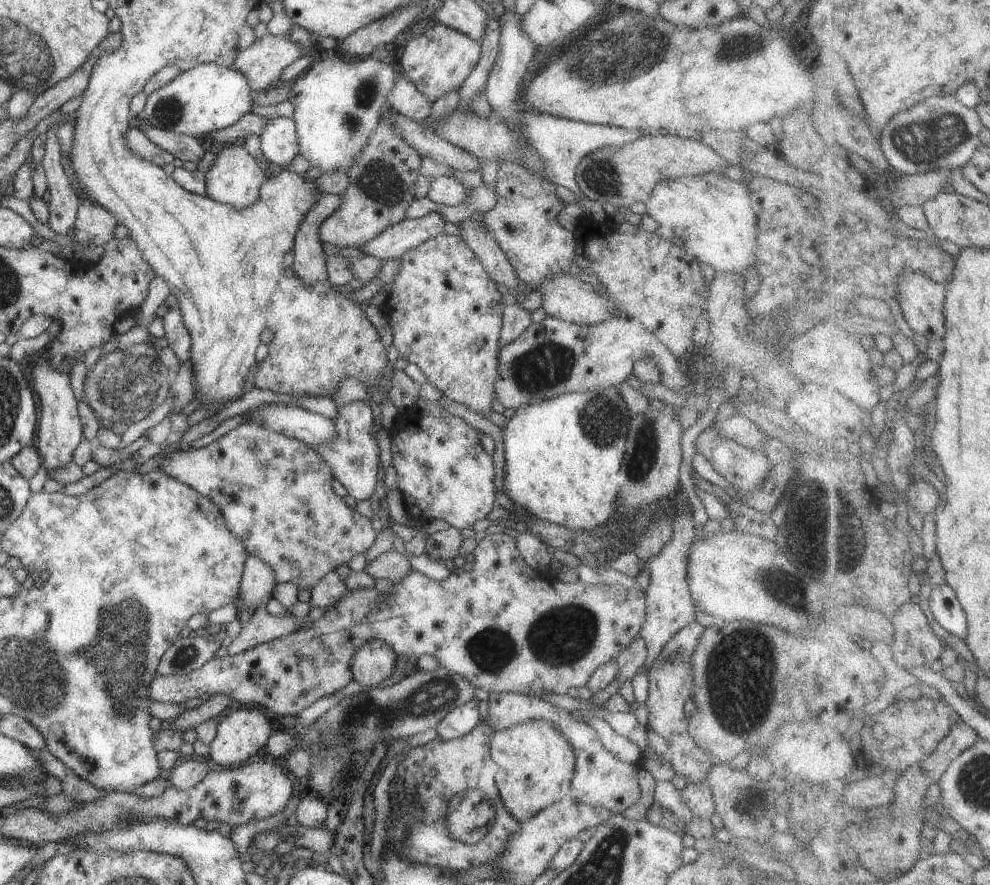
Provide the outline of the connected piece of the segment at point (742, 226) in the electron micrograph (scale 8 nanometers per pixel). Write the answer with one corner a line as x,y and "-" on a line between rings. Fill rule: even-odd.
702,173
701,175
683,176
677,179
660,181
653,188
650,198
645,202
646,212
660,225
670,227
675,234
675,241
684,247
684,250
698,262
712,266
715,272
738,273
743,279
748,269
758,261
758,226
756,214
752,212
750,194
740,181
734,181
720,173

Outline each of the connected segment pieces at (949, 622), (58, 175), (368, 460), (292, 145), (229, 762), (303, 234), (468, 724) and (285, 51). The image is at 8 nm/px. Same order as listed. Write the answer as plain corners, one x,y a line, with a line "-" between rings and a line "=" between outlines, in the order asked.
946,582
933,588
930,608
942,627
965,640
970,630
968,613
952,586
=
59,125
50,126
47,131
45,155
42,166
47,176
47,189
52,194
49,206
49,227
58,234
67,234
77,217
77,210
81,199
74,193
64,168
62,167
62,154
60,142
56,131
=
354,401
337,407
333,418
336,440
327,445
318,445
313,449
326,461
336,480
346,488
348,494
357,501
368,500
374,492
376,473
378,472
380,447
372,433
374,426
374,412
368,401
=
271,118
259,135
262,152
269,162
286,168
299,153
297,128
291,118
=
233,706
217,720
217,733
209,744
210,758
222,766
241,766
252,756
255,758
260,748
264,747
275,729
270,715
256,706
=
322,193
316,204
307,212
305,219
301,222
295,236
294,262
292,268
295,275
299,277
307,287
314,286
317,282
328,282
326,254
322,248
322,242
318,240
318,228
339,206
341,196
333,193
=
472,699
459,707
453,708
436,726
437,736
444,741
462,738
476,725
480,724
478,700
=
268,33
243,50
229,67
241,72
256,94
279,84
282,70
302,56
295,42

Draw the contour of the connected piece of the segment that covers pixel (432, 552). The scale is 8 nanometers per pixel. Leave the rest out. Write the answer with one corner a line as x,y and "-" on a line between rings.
450,527
448,530
435,532
427,536
425,555
439,564
453,560
459,555
464,537
460,529

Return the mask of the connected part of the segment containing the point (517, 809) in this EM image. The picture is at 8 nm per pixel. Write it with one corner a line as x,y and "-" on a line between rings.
532,719
504,731
492,732
491,757
497,766
495,783
500,798
518,822
530,820
569,793
575,769
575,752
554,724

